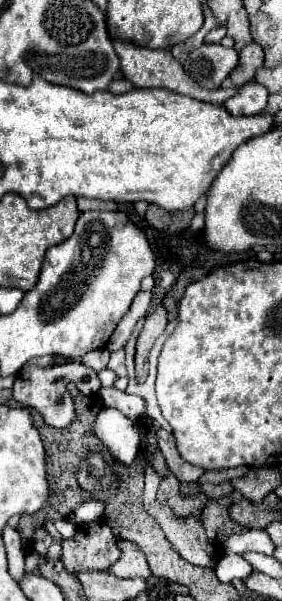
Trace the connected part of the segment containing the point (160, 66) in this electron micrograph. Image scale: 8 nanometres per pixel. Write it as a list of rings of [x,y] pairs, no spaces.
[[[114,41],[114,49],[120,57],[120,69],[126,77],[126,81],[130,81],[134,87],[162,87],[162,89],[170,89],[174,93],[180,95],[188,95],[188,97],[196,97],[200,101],[208,101],[208,103],[224,103],[228,97],[232,97],[236,93],[236,87],[232,89],[202,89],[200,85],[196,85],[182,69],[182,65],[172,57],[170,51],[152,51],[152,49],[144,49],[144,47],[136,47],[134,43],[126,43],[126,41]]]

